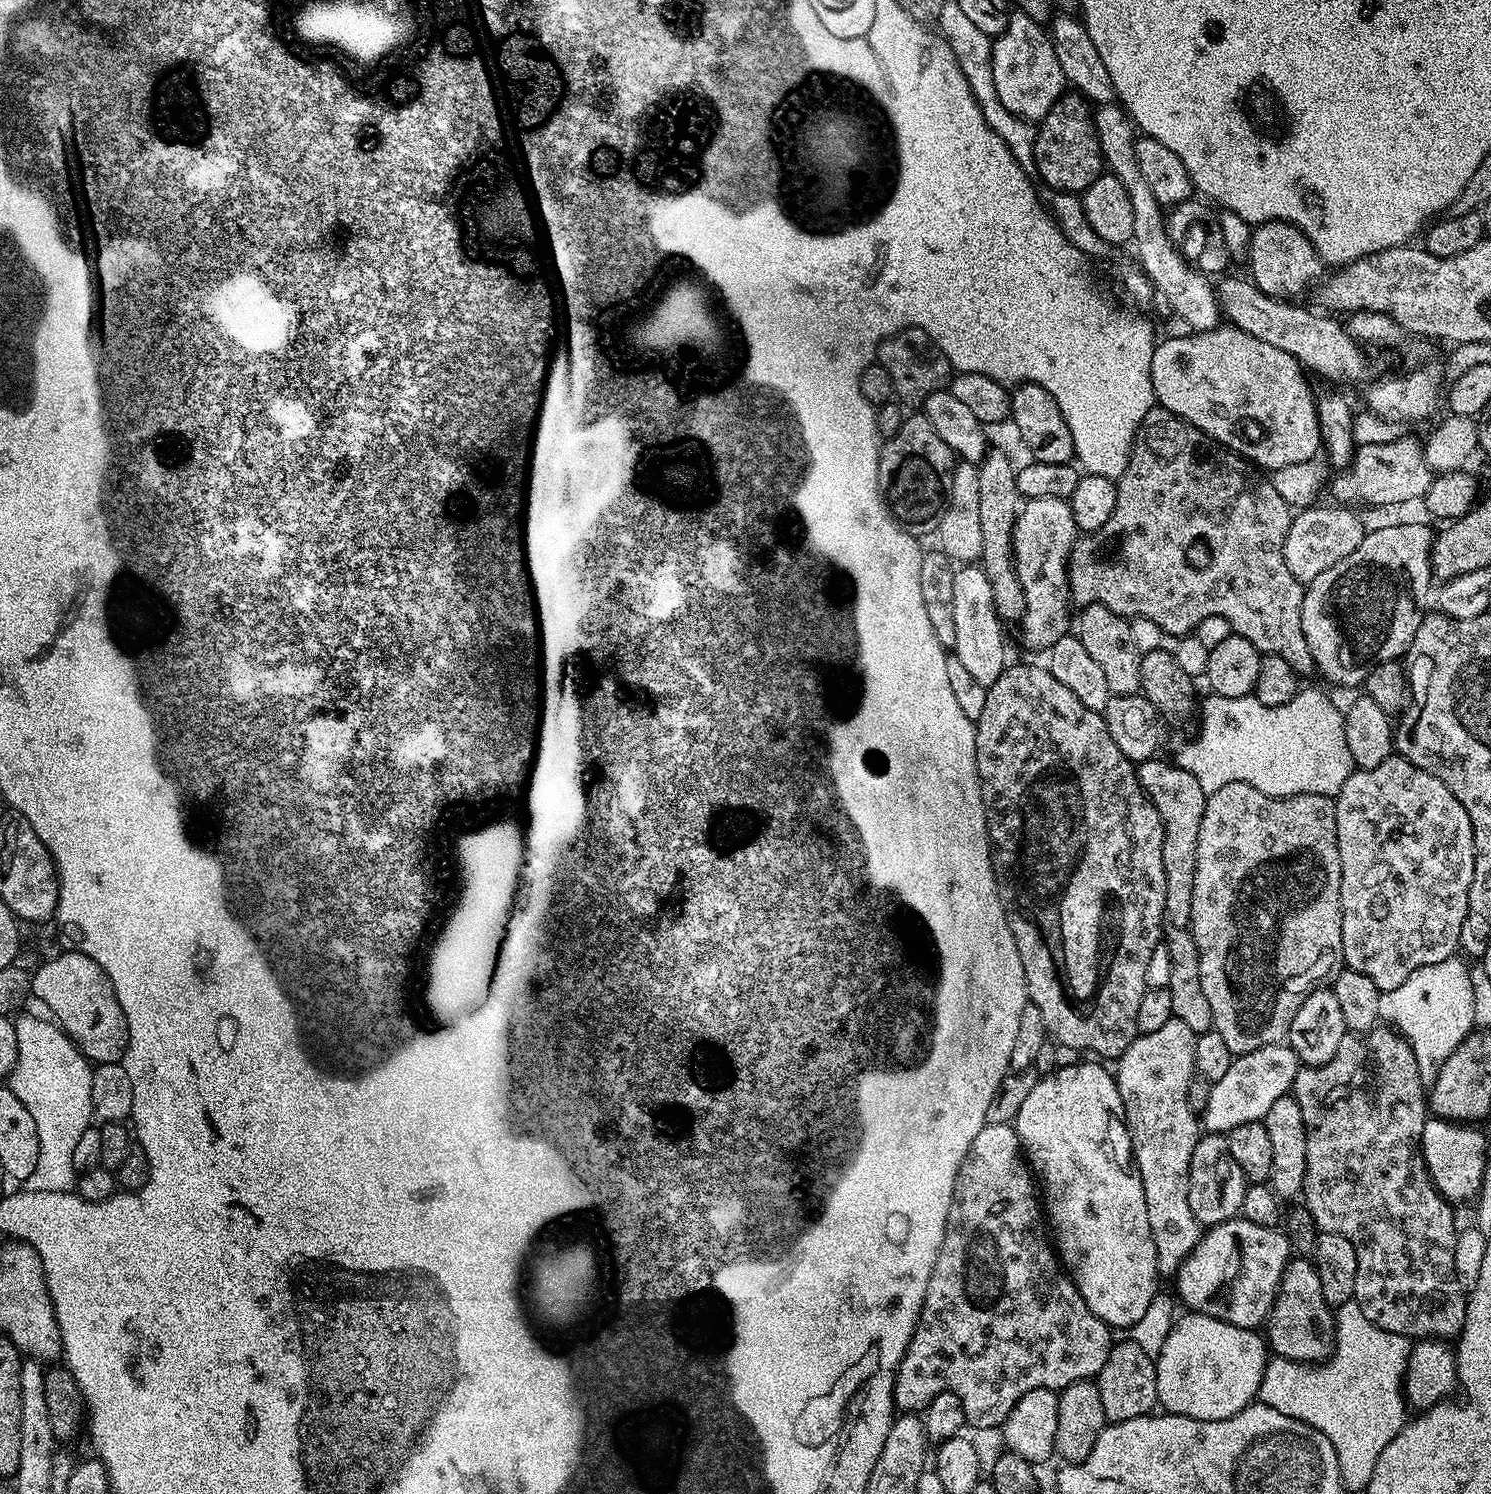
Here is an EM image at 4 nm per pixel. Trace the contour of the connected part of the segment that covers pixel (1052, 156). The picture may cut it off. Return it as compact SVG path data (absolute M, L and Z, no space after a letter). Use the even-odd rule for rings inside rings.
M1065 94L1058 102L1054 102L1054 106L1047 112L1044 119L1039 121L1036 128L1032 158L1035 175L1037 177L1040 175L1050 187L1057 188L1060 194L1083 194L1102 175L1106 168L1104 154L1100 149L1096 127L1092 125L1089 101L1085 97L1079 94Z

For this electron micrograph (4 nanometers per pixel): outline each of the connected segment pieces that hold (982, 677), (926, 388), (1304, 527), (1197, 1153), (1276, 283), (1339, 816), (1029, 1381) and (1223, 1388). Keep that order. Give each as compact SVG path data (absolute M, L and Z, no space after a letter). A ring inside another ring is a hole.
M957 567L954 578L954 598L952 599L952 618L956 626L956 656L963 667L981 684L990 686L1010 663L1008 644L1004 641L1005 621L1000 619L994 602L994 586L986 578L983 567Z
M906 328L883 340L878 349L878 363L885 368L886 373L890 374L892 391L897 397L901 396L899 399L905 405L923 405L924 401L930 398L930 394L945 391L954 376L948 355L922 328Z
M1311 506L1297 511L1293 515L1292 525L1284 543L1286 566L1290 566L1290 574L1294 574L1294 578L1305 586L1314 578L1318 578L1322 570L1330 570L1330 566L1354 554L1366 531L1365 525L1360 525L1359 518L1352 513L1355 511L1344 506L1320 507Z
M1201 1135L1190 1158L1190 1211L1197 1222L1201 1226L1211 1226L1237 1219L1248 1185L1242 1166L1238 1166L1234 1154L1230 1154L1227 1135Z
M1271 220L1252 228L1246 264L1252 267L1250 279L1256 288L1275 300L1295 301L1300 298L1296 296L1302 295L1312 283L1315 285L1321 279L1322 261L1318 250L1306 238L1306 234L1281 220Z
M1393 754L1373 768L1354 770L1350 778L1342 786L1342 790L1334 797L1336 805L1336 837L1338 838L1338 858L1340 859L1340 909L1342 910L1342 950L1344 964L1358 974L1364 974L1378 986L1381 992L1394 990L1394 986L1402 986L1410 974L1419 967L1450 959L1460 944L1460 935L1464 932L1464 919L1470 916L1468 895L1470 882L1474 882L1474 834L1470 826L1470 814L1454 798L1454 794L1434 774L1426 774L1426 770L1418 770L1405 757Z
M987 1123L982 1130L978 1130L978 1138L974 1138L960 1167L960 1174L956 1178L956 1193L952 1196L952 1205L948 1211L948 1228L944 1232L944 1241L936 1263L932 1265L930 1282L924 1295L924 1307L920 1309L920 1321L916 1323L916 1332L912 1335L912 1341L908 1344L896 1371L892 1402L901 1413L919 1413L928 1407L931 1400L938 1398L940 1392L949 1392L958 1394L964 1407L964 1419L969 1425L973 1424L976 1428L999 1429L1017 1402L1026 1394L1030 1394L1030 1390L1039 1388L1062 1390L1079 1380L1092 1380L1099 1376L1102 1366L1106 1366L1106 1358L1114 1343L1113 1329L1101 1322L1086 1306L1082 1294L1076 1289L1076 1283L1071 1276L1062 1271L1061 1261L1050 1240L1048 1245L1043 1226L1036 1224L1040 1216L1042 1220L1042 1208L1038 1201L1037 1189L1035 1192L1032 1186L1032 1180L1034 1181L1033 1173L1026 1163L1020 1139L1012 1124Z
M1189 1311L1173 1323L1156 1361L1156 1398L1165 1413L1195 1420L1225 1420L1238 1414L1259 1397L1264 1367L1270 1359L1265 1337L1257 1329L1234 1326L1225 1320Z

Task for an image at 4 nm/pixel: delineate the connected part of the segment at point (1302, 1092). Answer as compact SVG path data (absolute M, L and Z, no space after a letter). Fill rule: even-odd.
M1377 1026L1363 1034L1349 1034L1344 1037L1330 1062L1326 1062L1321 1068L1301 1067L1292 1083L1291 1095L1296 1097L1302 1110L1302 1122L1306 1126L1306 1178L1302 1204L1308 1208L1320 1232L1342 1234L1342 1238L1346 1238L1346 1242L1354 1246L1354 1254L1358 1258L1354 1299L1362 1314L1366 1314L1366 1318L1374 1326L1409 1338L1439 1338L1448 1342L1459 1337L1464 1328L1468 1301L1466 1288L1456 1281L1456 1220L1452 1217L1453 1205L1436 1191L1432 1179L1428 1177L1428 1168L1420 1149L1424 1121L1429 1119L1430 1108L1426 1103L1426 1082L1420 1076L1410 1046L1399 1032L1388 1026Z

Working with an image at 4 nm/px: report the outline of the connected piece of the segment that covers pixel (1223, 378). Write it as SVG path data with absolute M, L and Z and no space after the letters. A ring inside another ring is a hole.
M1219 326L1209 332L1197 332L1187 334L1188 336L1176 336L1173 340L1161 339L1156 345L1152 355L1152 394L1155 403L1161 408L1170 410L1179 420L1184 420L1188 424L1193 424L1198 430L1202 430L1212 440L1216 440L1223 448L1229 448L1239 456L1243 456L1247 463L1260 470L1275 470L1284 466L1291 466L1295 463L1306 462L1317 459L1321 451L1322 443L1320 438L1319 416L1316 413L1316 397L1313 385L1308 385L1305 369L1300 361L1296 360L1286 350L1277 350L1266 342L1261 342L1259 338L1254 338L1254 334L1246 334L1242 330L1231 326Z

